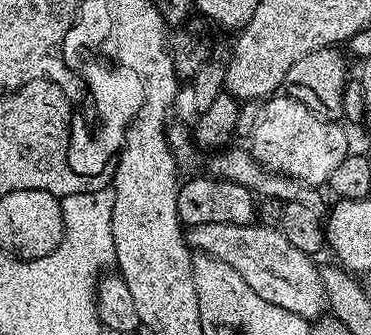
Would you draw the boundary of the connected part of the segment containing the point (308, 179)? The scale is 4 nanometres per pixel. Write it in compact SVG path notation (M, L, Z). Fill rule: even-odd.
M286 93L274 95L265 102L263 118L251 131L250 141L252 156L265 169L313 187L327 184L330 175L352 149L348 135L339 122L317 116L305 104Z

